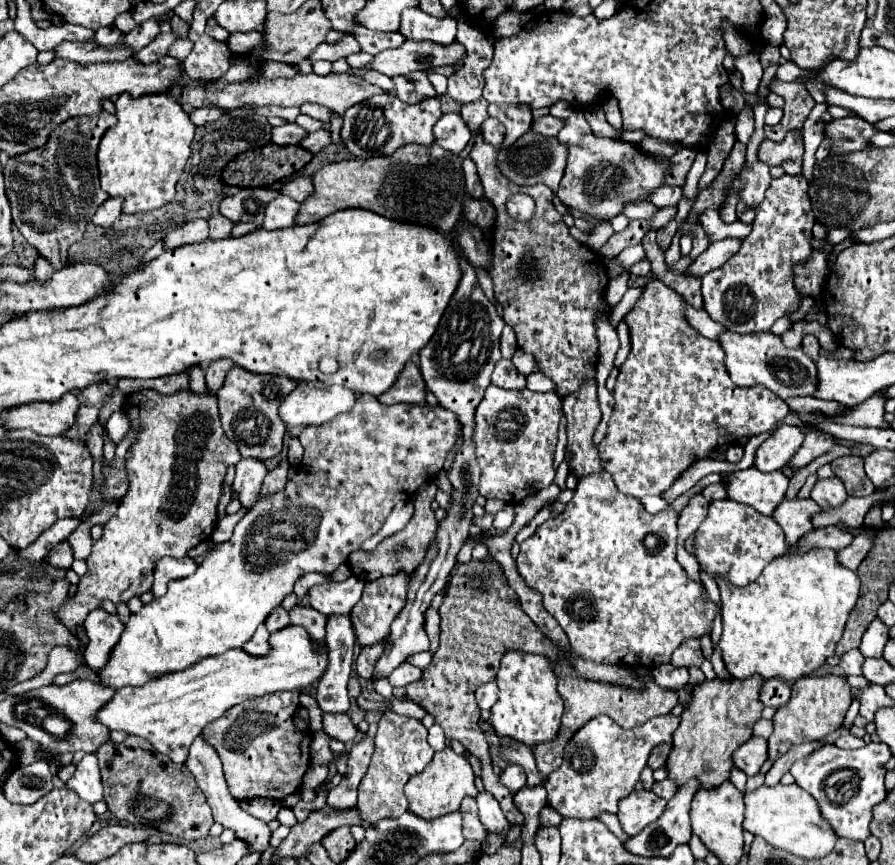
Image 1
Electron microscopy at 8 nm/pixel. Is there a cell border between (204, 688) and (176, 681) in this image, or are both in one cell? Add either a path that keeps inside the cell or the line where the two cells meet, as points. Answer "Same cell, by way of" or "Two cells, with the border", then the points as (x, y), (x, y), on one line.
Same cell, by way of (207, 682), (189, 688)

